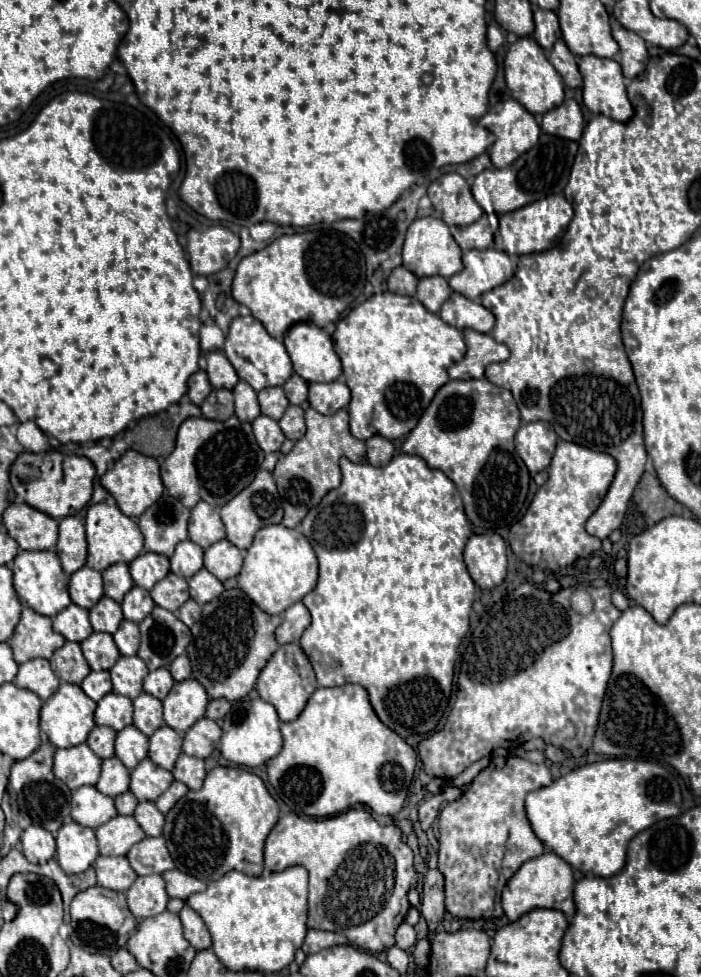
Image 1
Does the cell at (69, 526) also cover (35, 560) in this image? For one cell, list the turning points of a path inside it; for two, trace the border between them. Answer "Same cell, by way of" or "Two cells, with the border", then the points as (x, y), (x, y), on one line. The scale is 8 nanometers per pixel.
Two cells, with the border (55, 548), (57, 558), (60, 558), (60, 563), (62, 569), (64, 570), (64, 573), (67, 573), (69, 576), (71, 576)

